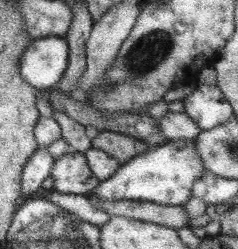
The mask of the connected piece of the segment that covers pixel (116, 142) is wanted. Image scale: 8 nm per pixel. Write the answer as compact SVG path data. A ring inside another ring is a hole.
M92 132L91 146L105 151L109 156L116 158L120 164L126 163L134 156L147 152L151 146L138 138L113 132Z

